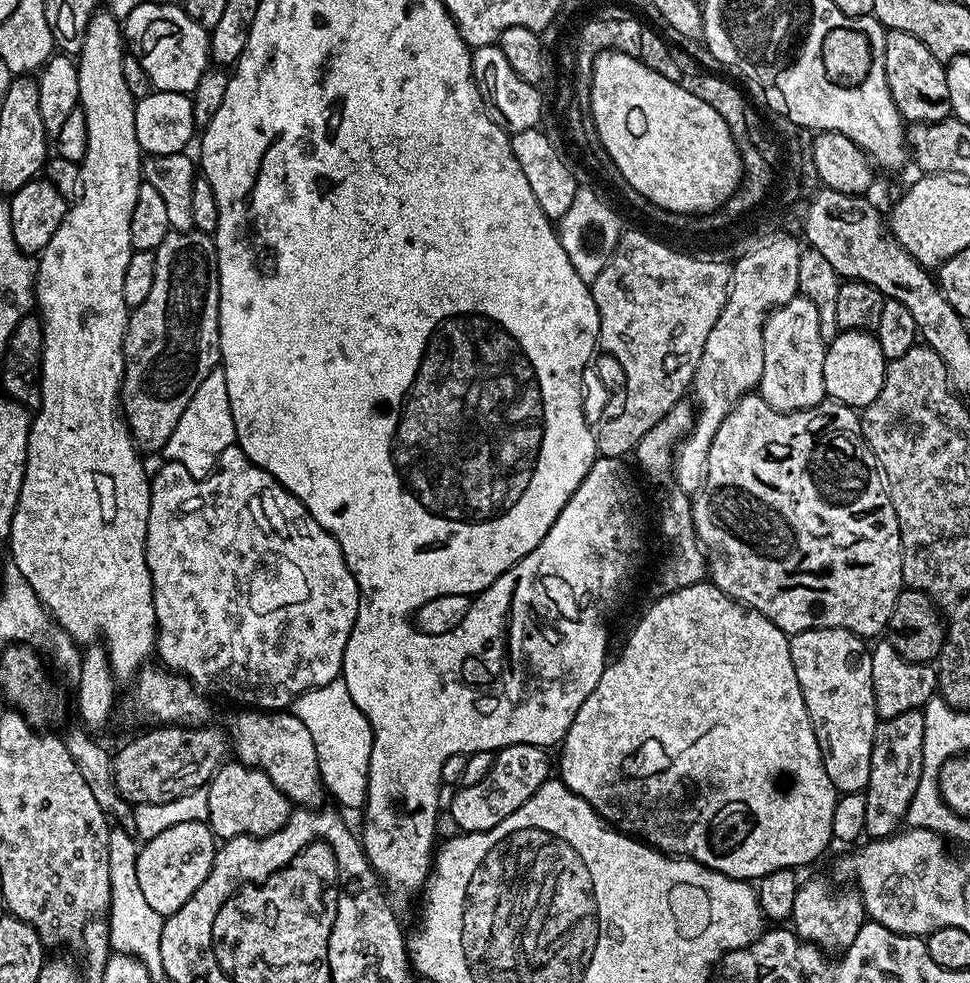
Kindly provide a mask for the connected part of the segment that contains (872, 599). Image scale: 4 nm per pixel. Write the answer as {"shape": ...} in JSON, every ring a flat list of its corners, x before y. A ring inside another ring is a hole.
{"shape":[[749,394,722,418,714,442,706,454,704,481,691,497,694,530,708,562,707,579,718,590,748,607,758,610,778,630,795,634,811,628,845,628,861,638,876,636,887,629,890,614,894,614,894,602,906,585,902,574,902,546,900,545,900,523,894,514,894,506,884,486,884,478,876,466,876,459,870,446,864,440,860,425,861,413,857,409,839,404,836,400,824,399,818,406,797,412,779,412,771,408,758,394]]}

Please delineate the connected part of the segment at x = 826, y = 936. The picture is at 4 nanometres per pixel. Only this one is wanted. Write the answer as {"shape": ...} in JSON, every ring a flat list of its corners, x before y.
{"shape":[[808,880,799,885,794,897,790,927,801,940,815,944,828,954,839,954,858,938,858,930,866,923,864,903,855,887,835,888,824,880]]}

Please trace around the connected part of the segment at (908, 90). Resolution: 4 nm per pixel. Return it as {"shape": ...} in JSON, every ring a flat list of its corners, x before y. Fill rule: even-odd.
{"shape":[[887,30,886,38,886,86,890,86,890,98,894,98,894,106,898,106,901,116,912,124,933,124,939,120,949,119,952,107,948,101,948,70,945,61,934,58,914,34,906,34,906,30]]}

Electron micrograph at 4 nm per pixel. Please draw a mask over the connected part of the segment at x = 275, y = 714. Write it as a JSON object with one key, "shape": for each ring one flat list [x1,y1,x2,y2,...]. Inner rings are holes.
{"shape":[[240,710,226,731,234,756,236,752,235,759,248,768,261,768,293,805,316,806,321,803,320,799,325,799,318,750,314,750,314,738,310,738,310,730,306,730,300,717,288,710]]}

